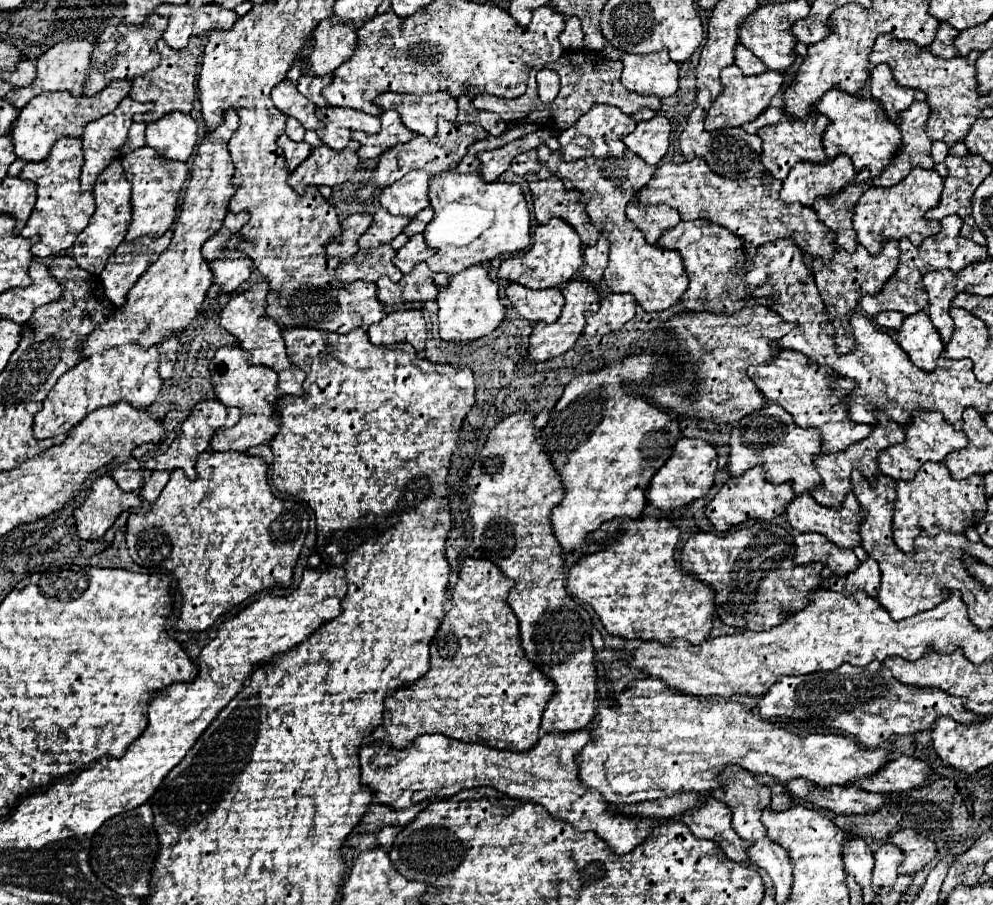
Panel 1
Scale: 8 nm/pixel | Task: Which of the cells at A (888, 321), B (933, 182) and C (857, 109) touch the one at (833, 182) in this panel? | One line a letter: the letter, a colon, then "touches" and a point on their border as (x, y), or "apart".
A: apart
B: apart
C: touches (847, 156)

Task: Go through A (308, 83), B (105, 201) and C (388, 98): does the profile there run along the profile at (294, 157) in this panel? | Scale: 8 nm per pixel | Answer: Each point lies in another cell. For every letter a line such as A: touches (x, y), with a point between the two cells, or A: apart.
A: apart
B: apart
C: apart

